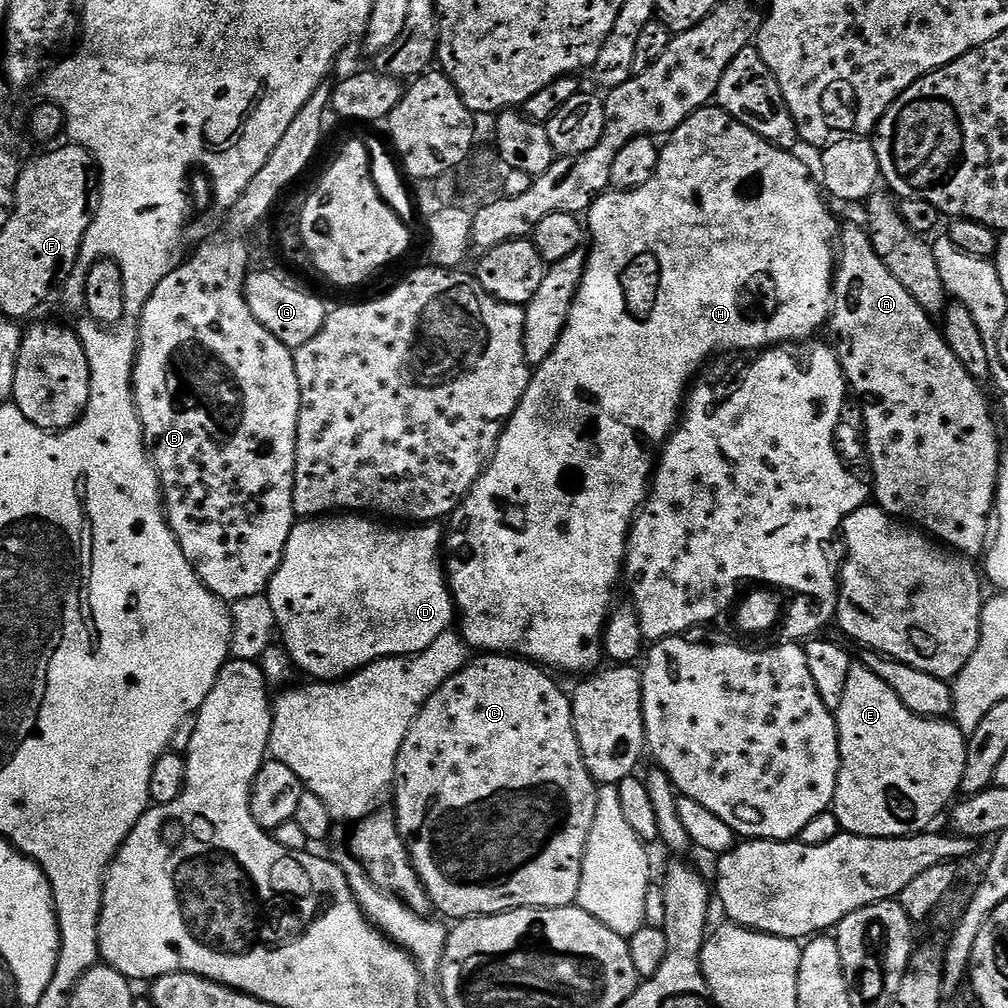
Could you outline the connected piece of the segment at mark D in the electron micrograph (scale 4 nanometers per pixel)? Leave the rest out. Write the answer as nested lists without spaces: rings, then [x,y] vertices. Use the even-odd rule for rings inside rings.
[[[325,514],[319,518],[304,518],[299,522],[293,524],[292,533],[290,538],[286,542],[286,550],[284,551],[284,557],[282,562],[278,566],[278,570],[272,576],[272,581],[268,583],[266,589],[266,595],[270,602],[270,606],[273,607],[273,612],[276,615],[276,628],[278,629],[278,636],[280,636],[284,641],[282,641],[283,647],[286,649],[293,665],[297,669],[300,668],[304,672],[309,672],[311,679],[316,682],[335,682],[341,678],[347,677],[349,674],[365,668],[368,664],[373,664],[376,660],[382,660],[386,656],[415,656],[417,652],[425,652],[431,644],[438,639],[443,632],[449,631],[454,624],[454,597],[452,594],[452,589],[450,587],[449,581],[446,579],[445,569],[442,567],[442,556],[440,560],[440,544],[442,548],[442,532],[436,529],[437,525],[432,522],[425,523],[423,526],[389,526],[384,522],[377,522],[375,519],[369,518],[364,514]]]

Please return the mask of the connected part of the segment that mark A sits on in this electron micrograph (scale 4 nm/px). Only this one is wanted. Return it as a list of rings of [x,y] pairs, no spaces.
[[[863,227],[848,228],[838,236],[838,259],[834,264],[834,299],[830,313],[831,339],[835,341],[836,357],[840,359],[840,365],[844,371],[844,378],[848,381],[849,389],[860,396],[864,396],[864,440],[868,443],[868,460],[872,463],[872,480],[870,488],[874,493],[874,500],[893,518],[903,518],[913,525],[919,526],[929,537],[935,538],[941,545],[955,550],[968,558],[976,558],[985,551],[990,540],[990,517],[994,512],[996,503],[996,479],[1000,469],[1000,436],[996,433],[996,424],[992,421],[992,408],[984,397],[981,381],[975,380],[954,358],[954,350],[944,341],[944,333],[939,327],[932,325],[933,317],[910,298],[910,290],[886,270],[882,258],[874,250],[867,231]]]

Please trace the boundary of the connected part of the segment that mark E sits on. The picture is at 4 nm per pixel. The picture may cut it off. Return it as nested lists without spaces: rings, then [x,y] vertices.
[[[863,666],[849,667],[846,686],[838,697],[838,703],[840,703],[840,709],[837,707],[834,715],[836,729],[840,735],[840,773],[836,779],[836,789],[830,811],[840,824],[841,829],[849,832],[851,836],[869,836],[870,838],[914,836],[931,829],[933,827],[932,819],[943,810],[944,803],[951,798],[953,793],[957,793],[960,785],[960,779],[964,772],[964,760],[967,758],[968,752],[968,740],[965,733],[961,732],[955,723],[949,722],[947,719],[927,720],[924,716],[906,710],[906,706],[902,706],[898,694],[894,694],[894,690],[890,690],[890,686],[886,686],[886,682],[882,682],[882,678],[878,678],[869,668]]]

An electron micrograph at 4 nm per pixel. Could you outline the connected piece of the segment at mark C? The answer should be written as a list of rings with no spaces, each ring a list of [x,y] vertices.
[[[480,654],[477,657],[477,660],[475,657],[465,664],[432,693],[402,742],[396,759],[394,781],[394,815],[396,824],[400,827],[400,836],[408,847],[413,868],[428,890],[431,907],[435,911],[437,908],[441,912],[441,917],[453,916],[453,921],[459,922],[468,920],[471,916],[493,916],[499,912],[508,912],[512,908],[566,908],[575,905],[576,895],[580,889],[580,867],[584,861],[588,835],[596,817],[598,785],[586,770],[580,753],[572,721],[572,702],[569,693],[564,693],[548,677],[551,675],[543,667],[523,658],[517,658],[512,654]]]

